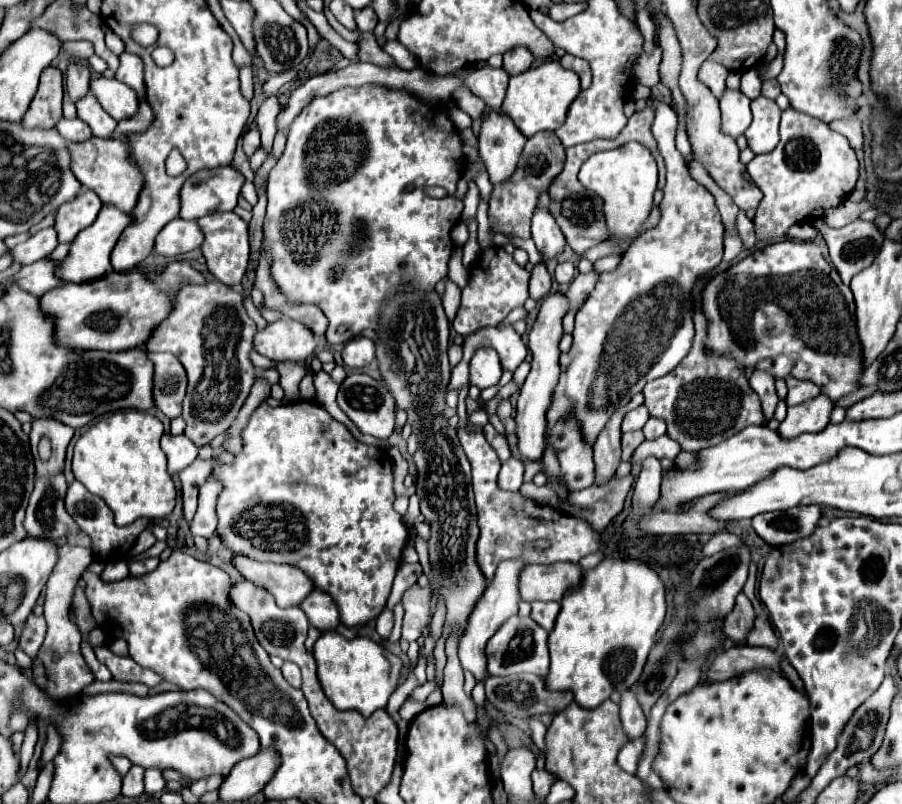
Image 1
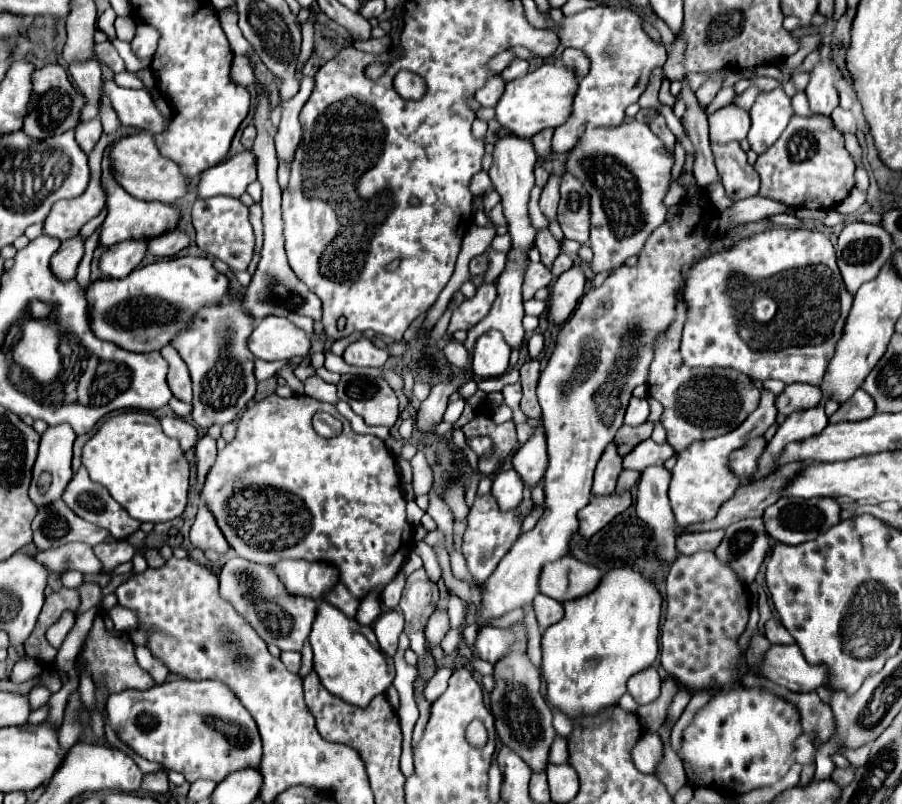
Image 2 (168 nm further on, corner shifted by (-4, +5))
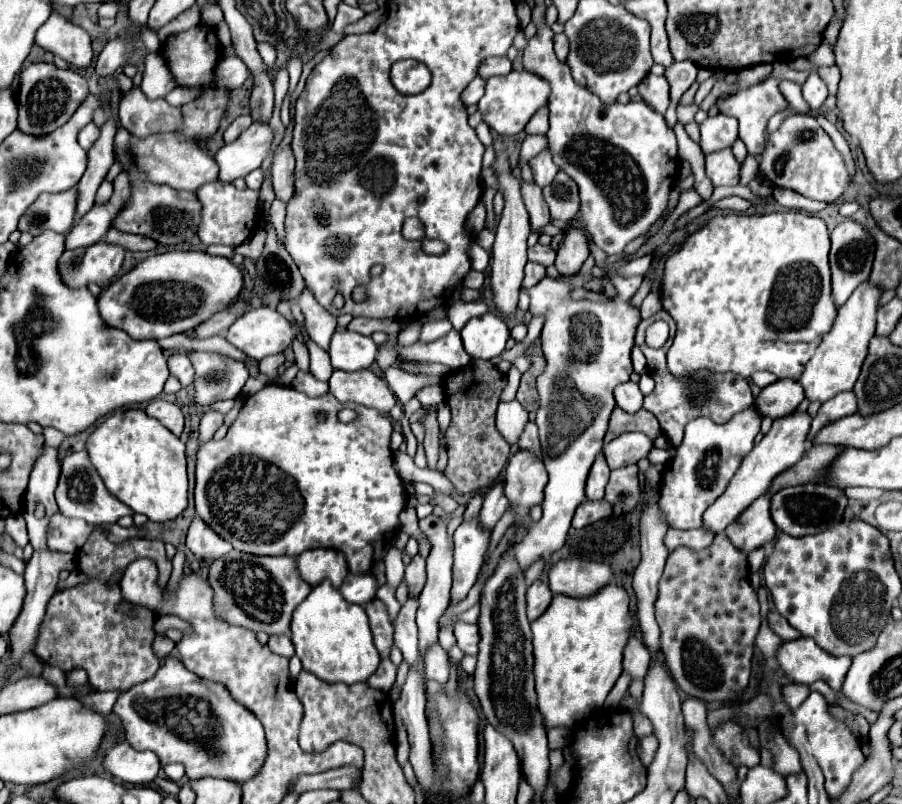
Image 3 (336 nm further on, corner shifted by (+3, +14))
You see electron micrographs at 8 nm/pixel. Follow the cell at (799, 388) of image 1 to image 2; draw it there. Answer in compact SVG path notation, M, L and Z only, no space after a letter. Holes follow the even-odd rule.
M793 383L787 385L781 395L777 395L775 407L779 413L789 415L795 411L805 411L811 407L817 407L821 401L821 389L807 383Z

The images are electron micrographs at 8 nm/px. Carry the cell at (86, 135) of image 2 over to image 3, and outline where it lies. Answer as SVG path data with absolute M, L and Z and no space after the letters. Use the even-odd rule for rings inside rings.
M90 122L90 124L84 126L84 128L80 130L80 134L78 134L78 142L80 142L80 146L82 146L84 150L88 150L88 148L94 144L94 140L96 140L98 134L100 134L98 126L96 126L94 122Z

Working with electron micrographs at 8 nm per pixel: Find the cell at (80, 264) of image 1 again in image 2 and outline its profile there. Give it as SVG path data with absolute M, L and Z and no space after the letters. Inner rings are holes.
M111 143L105 153L103 153L103 185L107 189L107 219L103 221L101 227L101 245L109 247L127 239L151 239L157 237L159 233L169 233L171 229L177 229L179 221L181 221L181 211L175 205L167 205L167 203L159 203L159 201L141 201L133 195L129 195L115 179L113 167L111 167L111 159L109 159L109 151L115 143Z

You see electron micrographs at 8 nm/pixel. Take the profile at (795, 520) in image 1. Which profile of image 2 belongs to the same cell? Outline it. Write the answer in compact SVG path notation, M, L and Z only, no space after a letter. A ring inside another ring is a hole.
M783 497L775 505L765 509L765 527L767 533L787 545L799 545L805 541L811 541L837 525L841 521L841 507L831 497L813 497L813 499L801 499L801 497Z

